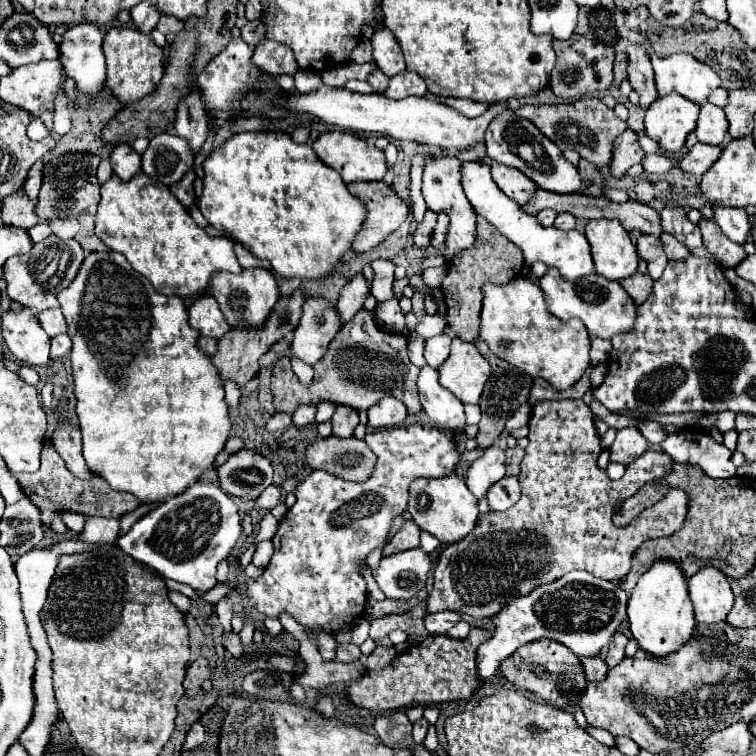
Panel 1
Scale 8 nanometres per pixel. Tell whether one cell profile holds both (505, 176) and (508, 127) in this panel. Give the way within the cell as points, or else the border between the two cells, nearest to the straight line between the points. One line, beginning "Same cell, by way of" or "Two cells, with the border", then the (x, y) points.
Two cells, with the border (489, 161), (496, 161), (509, 167), (515, 167), (515, 169), (525, 173), (529, 179), (532, 179), (538, 188)

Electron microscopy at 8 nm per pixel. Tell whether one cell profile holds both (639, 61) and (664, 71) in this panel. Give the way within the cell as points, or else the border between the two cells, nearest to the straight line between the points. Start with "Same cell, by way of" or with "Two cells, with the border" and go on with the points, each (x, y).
Two cells, with the border (650, 56), (650, 60), (654, 71), (654, 82), (657, 86), (658, 96)

